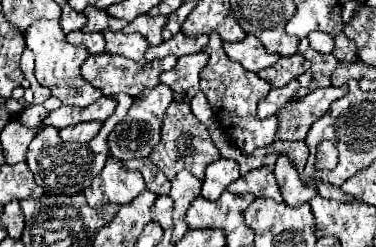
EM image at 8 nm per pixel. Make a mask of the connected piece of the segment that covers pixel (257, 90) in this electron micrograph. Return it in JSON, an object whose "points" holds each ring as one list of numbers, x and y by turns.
{"points":[[218,34,210,36,210,42,206,44,204,52,210,56,210,60,208,60,206,68,202,68,202,72,200,72,200,92,206,94,208,104,214,112,216,120,220,122,220,128,228,136,228,140,234,142,240,150,244,150,248,154,252,154,260,146,272,144,276,138,276,128,278,128,276,118,260,120,256,116,258,100,262,96,266,96,266,92,270,92,272,86,266,80,258,78,256,74,246,72,238,62,228,60,228,56,222,48,222,38]]}

